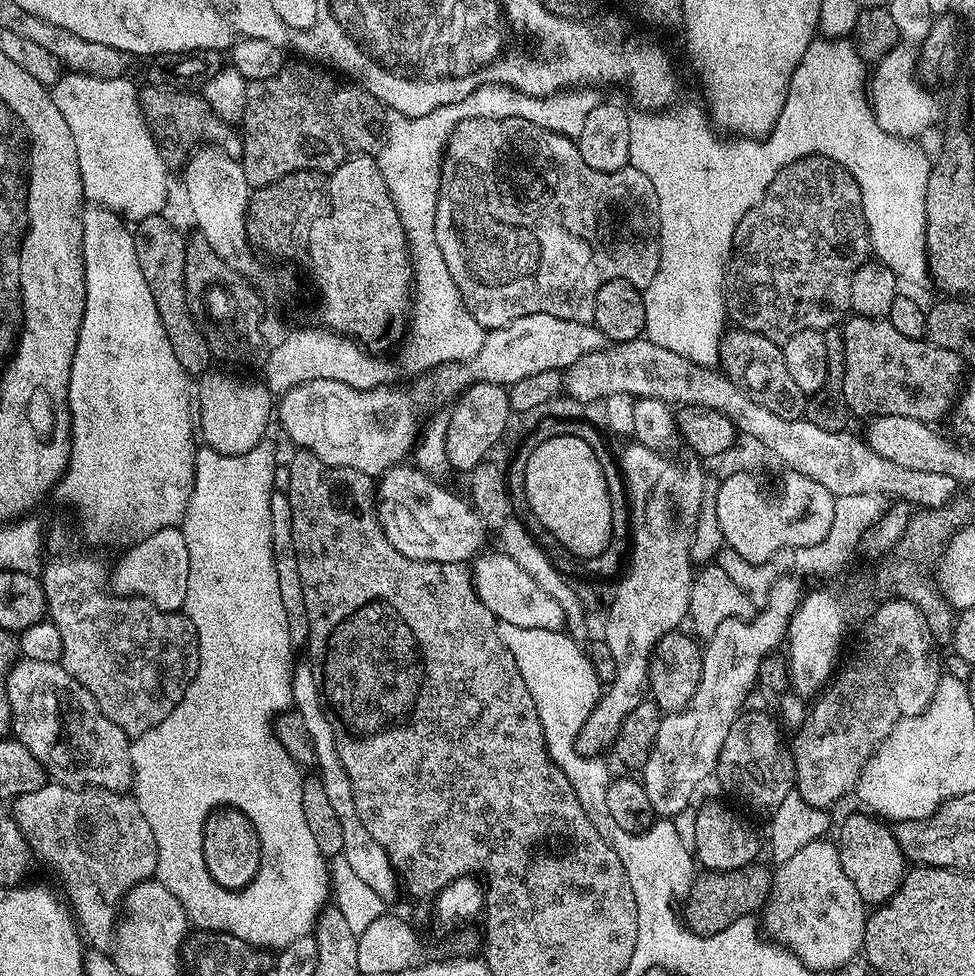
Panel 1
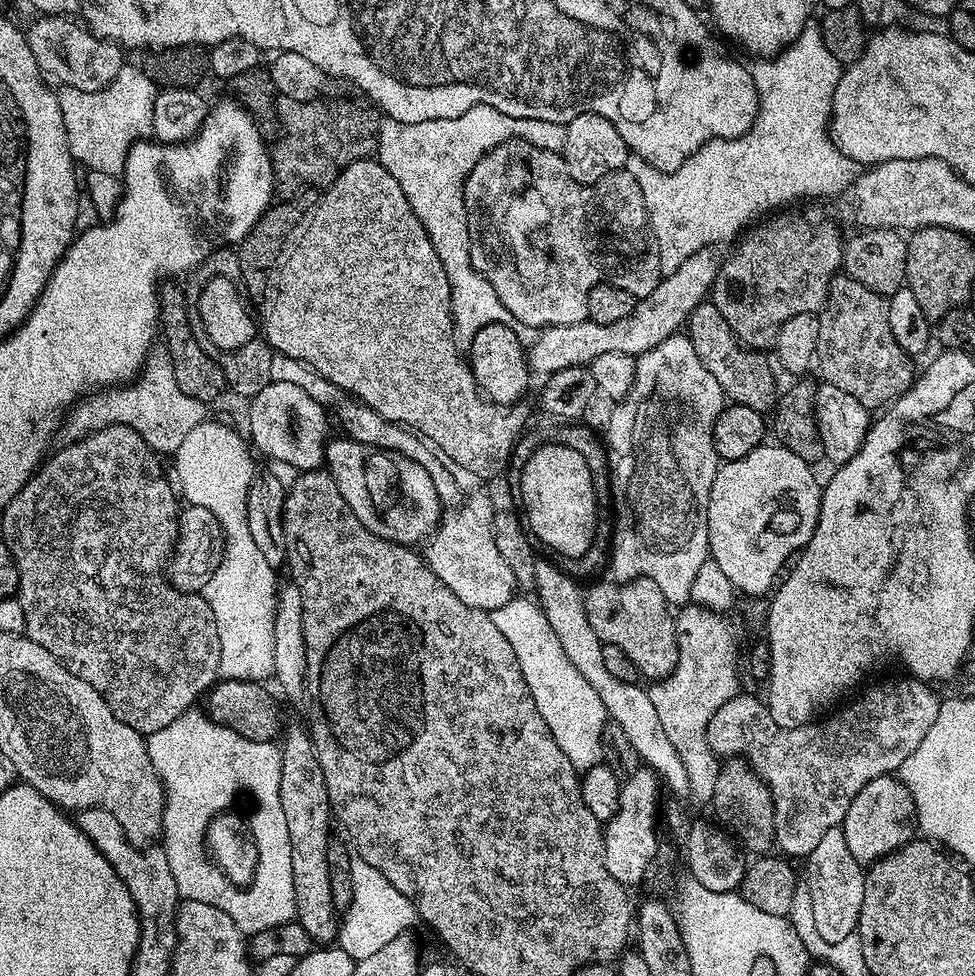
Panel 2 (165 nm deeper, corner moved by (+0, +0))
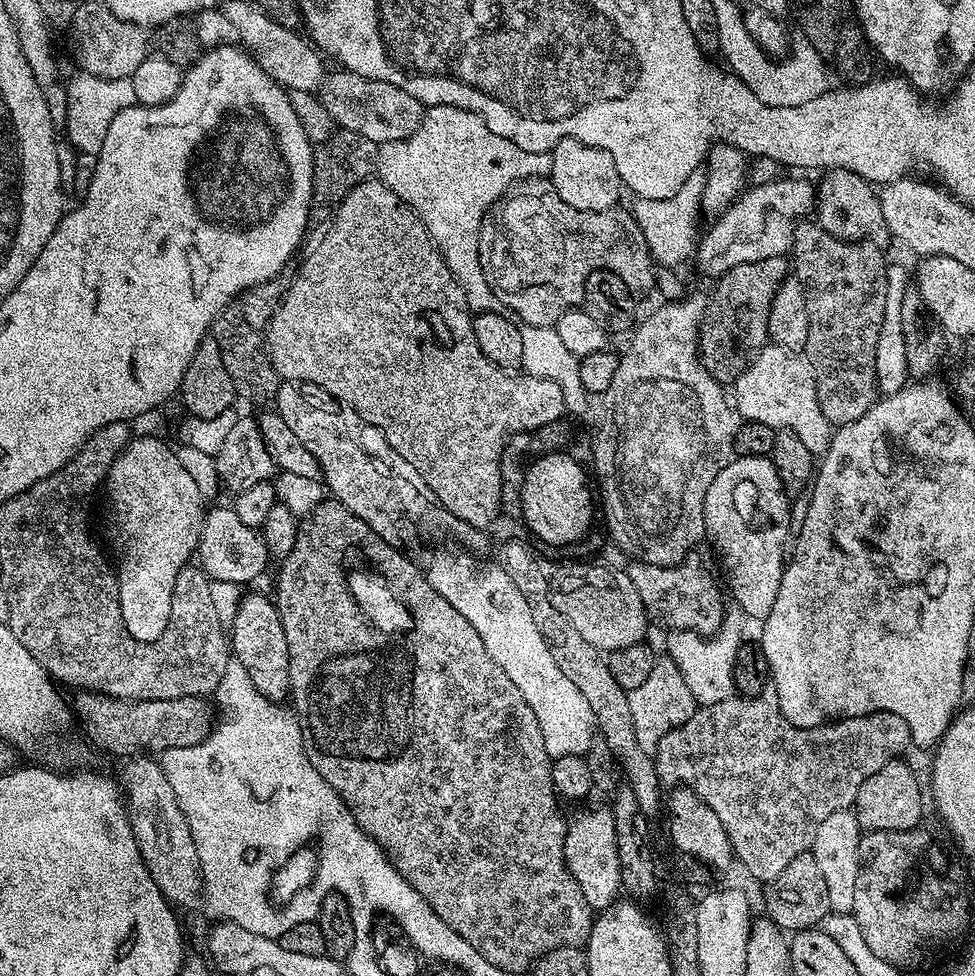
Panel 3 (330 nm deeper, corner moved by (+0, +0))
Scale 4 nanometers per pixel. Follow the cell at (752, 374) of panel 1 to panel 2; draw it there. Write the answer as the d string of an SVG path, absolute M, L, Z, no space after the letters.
M705 300L694 308L688 316L686 334L691 338L694 352L702 361L702 366L710 371L722 386L725 397L733 404L750 406L765 413L774 405L778 396L774 380L769 376L770 366L761 351L745 347L711 300Z

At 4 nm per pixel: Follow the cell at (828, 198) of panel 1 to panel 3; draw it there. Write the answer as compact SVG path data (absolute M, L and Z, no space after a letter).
M783 256L762 258L762 262L746 262L734 266L725 276L715 281L716 289L712 292L712 301L707 301L704 315L700 322L700 361L704 369L721 385L731 385L748 369L752 357L769 343L768 323L770 322L770 306L774 302L774 294L782 286L782 282L790 275L790 264Z

